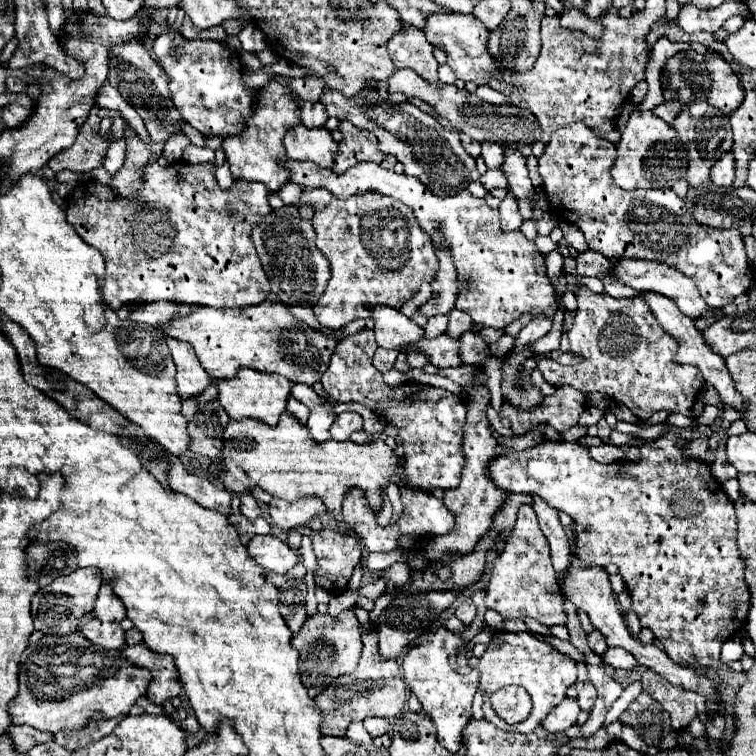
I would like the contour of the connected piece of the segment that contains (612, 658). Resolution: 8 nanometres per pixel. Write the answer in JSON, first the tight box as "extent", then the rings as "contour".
{"extent":[602,647,638,669],"contour":[[[608,647],[606,653],[602,655],[602,659],[606,665],[610,665],[614,669],[634,669],[638,665],[634,655],[622,647]]]}

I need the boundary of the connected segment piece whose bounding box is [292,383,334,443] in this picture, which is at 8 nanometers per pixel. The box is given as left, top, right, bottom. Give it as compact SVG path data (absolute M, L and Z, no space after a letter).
M296 383L292 387L292 395L310 407L310 417L308 417L308 431L312 433L316 443L324 443L330 439L330 425L334 421L334 413L326 405L326 399L318 395L312 387L306 387L302 383Z

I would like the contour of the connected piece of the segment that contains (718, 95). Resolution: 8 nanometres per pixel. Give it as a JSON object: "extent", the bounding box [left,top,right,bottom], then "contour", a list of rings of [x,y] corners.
{"extent":[706,57,744,115],"contour":[[[706,57],[708,71],[712,73],[712,87],[708,93],[708,103],[720,109],[724,115],[736,111],[744,99],[744,89],[740,79],[732,69],[718,57]]]}

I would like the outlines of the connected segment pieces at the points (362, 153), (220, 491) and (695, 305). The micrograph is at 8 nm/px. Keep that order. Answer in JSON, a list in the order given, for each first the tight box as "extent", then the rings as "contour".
[{"extent":[334,121,396,173],"contour":[[[348,121],[340,123],[340,131],[344,133],[342,141],[340,141],[340,151],[338,151],[338,161],[334,165],[334,173],[344,173],[346,169],[364,163],[364,161],[372,161],[376,165],[382,165],[384,169],[394,169],[396,165],[396,157],[384,155],[380,151],[380,145],[375,136],[368,131],[360,131],[356,127],[352,127]]]},{"extent":[168,463,232,515],"contour":[[[172,463],[170,467],[172,469],[168,469],[168,483],[174,491],[187,495],[208,509],[216,509],[222,515],[230,515],[232,495],[222,487],[221,482],[209,481],[191,474],[186,469],[176,469],[180,467],[178,463]]]},{"extent":[616,259,716,323],"contour":[[[620,259],[616,265],[616,277],[618,281],[626,283],[628,287],[634,287],[636,291],[654,291],[660,295],[670,297],[672,301],[676,301],[676,305],[680,307],[680,311],[692,319],[708,319],[710,323],[716,321],[714,311],[708,307],[708,303],[700,297],[696,285],[684,277],[680,271],[668,267],[666,263],[658,263],[658,261],[638,261],[638,259]]]}]

